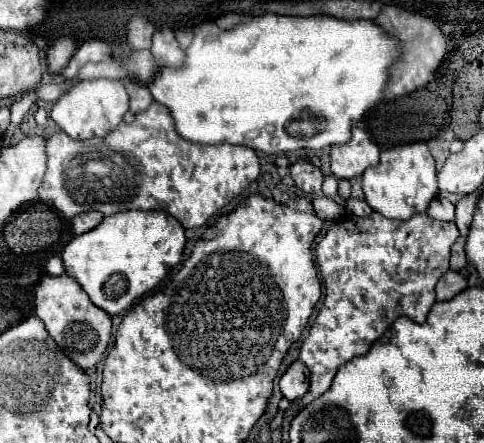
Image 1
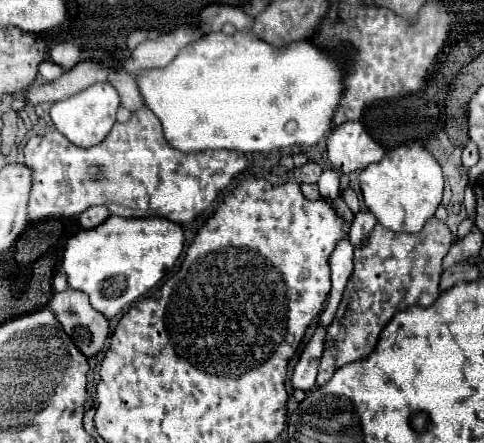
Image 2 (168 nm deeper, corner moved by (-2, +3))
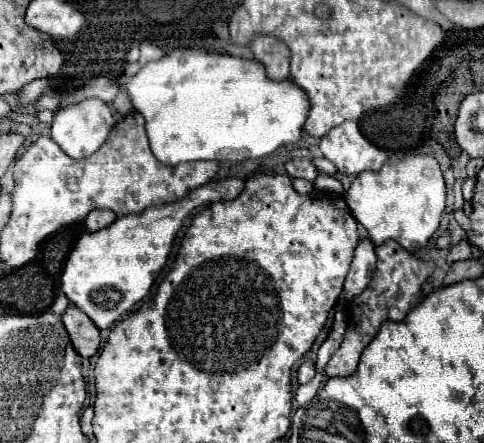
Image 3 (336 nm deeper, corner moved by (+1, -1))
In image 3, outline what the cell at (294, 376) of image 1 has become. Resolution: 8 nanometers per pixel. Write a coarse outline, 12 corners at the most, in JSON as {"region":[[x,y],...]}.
{"region":[[305,361],[299,367],[299,383],[315,377],[315,363]]}

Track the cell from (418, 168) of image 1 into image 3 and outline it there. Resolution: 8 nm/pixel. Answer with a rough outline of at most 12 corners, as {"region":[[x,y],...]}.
{"region":[[401,155],[345,191],[373,245],[415,253],[439,229],[433,155]]}

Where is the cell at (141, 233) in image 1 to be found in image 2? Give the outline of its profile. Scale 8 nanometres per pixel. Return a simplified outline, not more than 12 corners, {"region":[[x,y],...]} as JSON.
{"region":[[110,215],[66,243],[68,285],[112,319],[178,261],[166,217]]}

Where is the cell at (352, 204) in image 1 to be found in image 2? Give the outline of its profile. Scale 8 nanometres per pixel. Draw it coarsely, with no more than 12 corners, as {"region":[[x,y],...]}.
{"region":[[358,211],[350,243],[358,247],[374,225],[370,211]]}

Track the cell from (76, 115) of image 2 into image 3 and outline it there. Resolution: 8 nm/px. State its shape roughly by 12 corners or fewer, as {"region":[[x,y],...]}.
{"region":[[101,99],[55,113],[51,139],[73,159],[93,155],[115,125]]}

